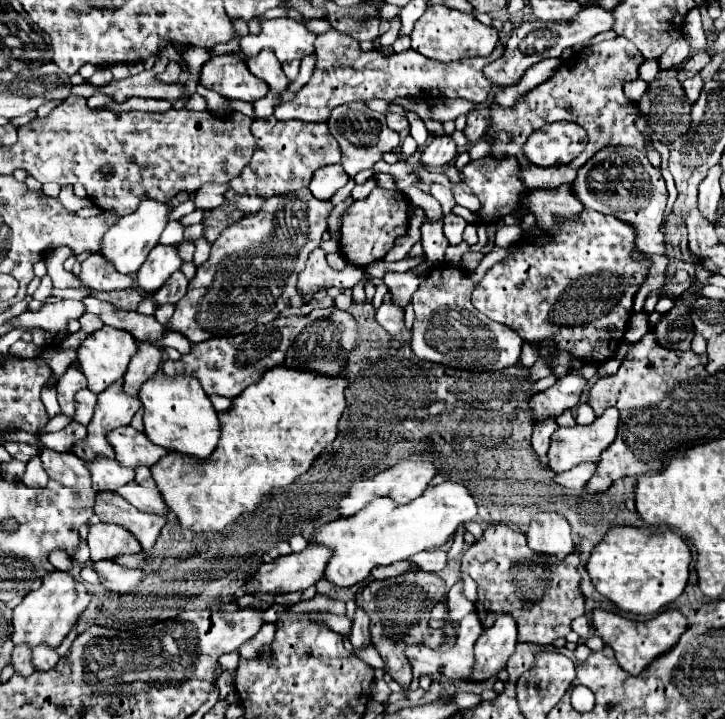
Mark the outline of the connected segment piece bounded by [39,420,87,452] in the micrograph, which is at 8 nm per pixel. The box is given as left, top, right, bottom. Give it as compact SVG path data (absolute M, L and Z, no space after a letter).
M71 422L69 426L65 426L61 432L53 432L53 434L43 434L39 440L51 448L51 450L57 450L57 452L69 452L71 446L77 442L77 440L83 440L87 436L87 428L81 426L79 422Z

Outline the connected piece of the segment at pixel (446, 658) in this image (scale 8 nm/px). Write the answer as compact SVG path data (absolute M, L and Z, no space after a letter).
M469 614L461 620L461 626L459 626L459 632L457 632L457 638L451 640L451 644L447 644L443 650L431 650L431 648L423 648L423 646L411 646L407 648L407 658L413 666L413 680L408 686L402 687L406 692L416 691L418 687L419 676L423 674L435 674L435 672L441 672L449 678L459 678L459 680L469 680L471 674L473 674L473 646L479 638L479 634L483 632L483 626L479 622L479 618L475 614Z

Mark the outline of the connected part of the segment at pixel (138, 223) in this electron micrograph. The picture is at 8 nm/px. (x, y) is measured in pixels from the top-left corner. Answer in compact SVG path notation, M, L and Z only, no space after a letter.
M153 200L141 202L141 206L133 214L123 216L115 226L109 228L109 232L103 238L101 254L111 264L115 264L115 268L121 274L133 274L133 272L137 272L139 266L145 262L149 250L159 242L159 236L165 230L171 212L173 212L173 206L169 202L153 202Z

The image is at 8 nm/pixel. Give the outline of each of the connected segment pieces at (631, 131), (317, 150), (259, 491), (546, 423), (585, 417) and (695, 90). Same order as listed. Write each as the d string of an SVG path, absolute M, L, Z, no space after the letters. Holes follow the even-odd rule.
M615 38L615 40L601 42L601 44L585 46L571 58L563 60L563 64L557 68L557 72L547 82L539 84L537 88L533 88L531 92L521 96L515 106L501 108L497 104L491 104L491 114L489 114L491 124L489 124L487 134L489 134L489 138L497 140L491 150L491 156L497 156L497 158L517 156L521 168L523 168L521 180L525 182L525 186L529 190L535 190L541 186L557 188L561 184L573 182L577 176L577 170L595 152L599 152L605 146L633 146L637 150L643 150L645 140L633 126L639 108L637 108L637 104L629 102L623 94L623 84L637 80L637 66L641 62L643 62L641 52L625 38ZM569 90L573 90L573 104L567 102ZM571 108L577 108L577 124L583 126L589 136L589 142L587 142L587 148L583 150L583 154L577 156L573 162L569 162L565 166L555 166L555 168L543 169L530 163L523 154L525 138L529 138L529 134L533 130L537 130L545 124L551 124L555 120L575 122L573 116L569 114Z
M269 116L263 120L253 120L251 132L257 142L255 154L249 166L245 166L245 170L231 182L231 188L225 194L227 202L233 202L247 214L255 214L255 210L263 206L265 198L271 198L273 194L285 194L291 190L307 188L317 168L337 164L341 160L339 144L329 134L325 122L279 122Z
M277 366L267 370L265 376L243 390L237 398L231 400L231 408L219 412L221 420L221 438L213 454L201 462L185 454L169 452L153 468L153 480L165 500L165 504L175 512L181 528L195 534L219 532L227 524L235 522L243 512L253 512L263 496L271 488L285 488L297 476L305 474L313 460L335 440L337 422L345 410L345 378L327 378L313 372L299 372L291 368Z
M545 418L545 420L541 420L541 422L535 422L531 444L533 444L533 450L539 454L541 462L547 462L549 440L551 440L551 434L553 434L557 428L559 428L557 418Z
M583 402L583 404L579 404L579 408L577 408L577 416L575 416L575 420L579 422L579 424L591 424L593 420L595 420L595 412L593 412L593 408L587 404L587 402Z
M701 74L693 76L693 78L687 78L683 82L683 88L685 88L685 94L687 94L687 102L693 104L697 98L699 98L699 90L703 86L703 80L701 80Z

